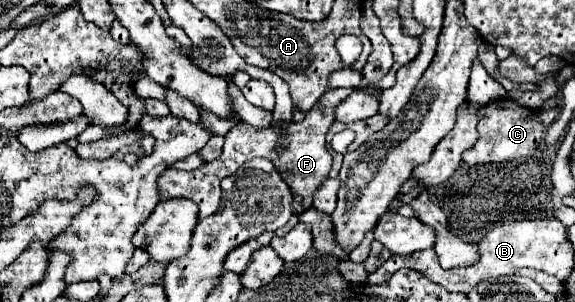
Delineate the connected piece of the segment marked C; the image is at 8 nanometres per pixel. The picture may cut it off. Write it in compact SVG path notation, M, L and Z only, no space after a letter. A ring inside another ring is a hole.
M501 99L495 101L493 105L485 105L479 109L479 127L477 127L479 139L469 151L463 153L463 161L467 165L479 165L479 163L497 163L527 157L539 147L539 143L543 141L543 133L555 121L555 115L557 109L533 111L517 105L511 99Z

